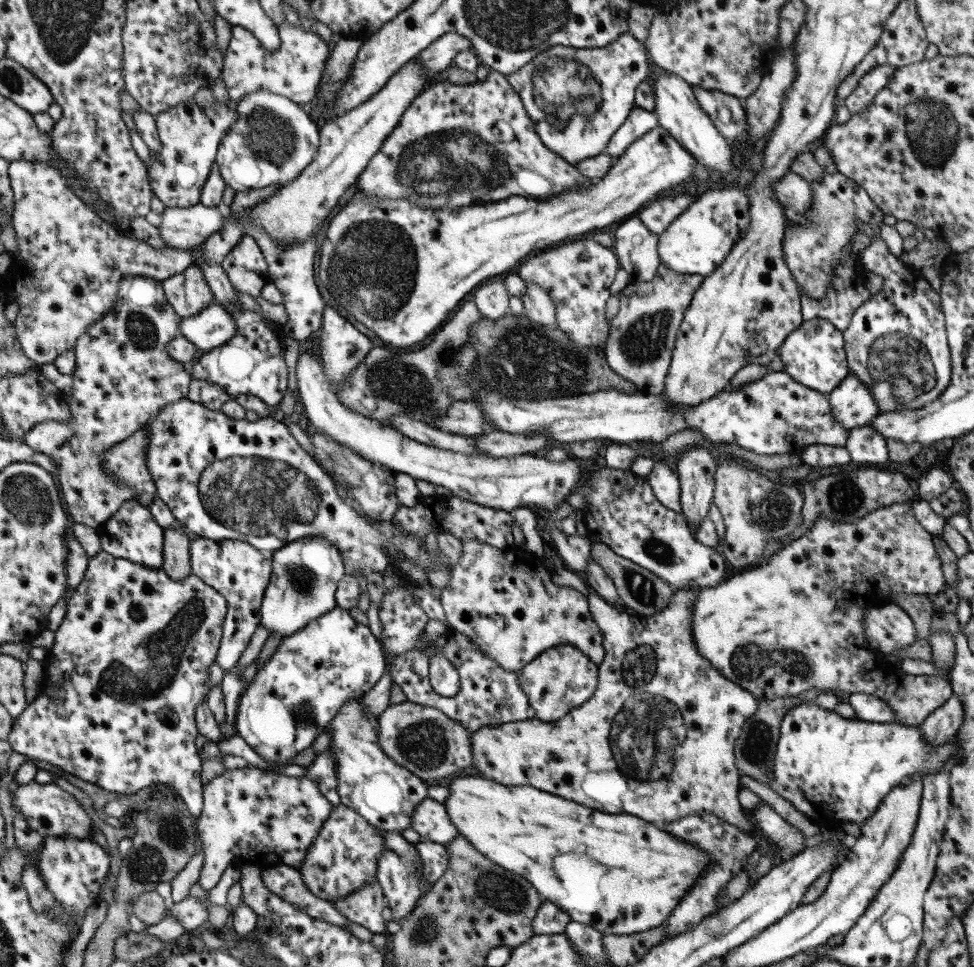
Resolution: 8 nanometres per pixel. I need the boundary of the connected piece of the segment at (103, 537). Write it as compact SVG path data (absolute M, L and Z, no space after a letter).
M136 500L123 502L113 515L97 527L97 530L101 551L145 567L161 568L163 529L157 526L148 508L143 508Z

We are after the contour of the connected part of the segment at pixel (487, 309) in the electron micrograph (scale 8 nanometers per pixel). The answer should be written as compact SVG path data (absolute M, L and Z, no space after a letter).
M492 279L476 287L470 295L481 316L485 319L501 318L508 312L508 298L501 279Z

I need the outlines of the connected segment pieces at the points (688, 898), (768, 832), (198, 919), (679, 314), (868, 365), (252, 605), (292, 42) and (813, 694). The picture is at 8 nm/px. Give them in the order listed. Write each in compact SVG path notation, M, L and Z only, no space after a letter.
M701 811L699 813L689 813L682 817L677 817L673 821L667 821L661 828L663 832L669 832L673 838L696 846L709 858L709 864L704 868L704 872L698 875L693 885L685 891L676 908L666 919L665 929L663 929L663 939L673 938L677 934L687 932L691 926L699 924L701 920L715 915L722 906L718 906L717 896L723 891L723 888L740 874L742 869L742 860L754 851L755 842L752 840L749 832L741 831L739 827L709 813Z
M759 802L757 808L751 808L755 823L762 834L778 846L783 860L790 859L805 848L805 837L801 832L779 817L766 802Z
M170 882L157 884L154 891L163 900L166 909L164 916L172 916L183 925L183 930L193 930L208 920L207 906L203 900L186 896L174 904L170 895Z
M660 264L651 280L631 280L617 294L618 311L609 320L609 334L602 351L612 372L645 394L663 393L677 330L701 280L701 275L677 274Z
M878 234L873 235L869 245L860 252L865 271L881 276L881 290L872 294L851 315L849 324L842 332L843 348L849 374L855 376L871 390L878 410L899 411L923 408L937 399L948 388L951 375L950 354L944 329L939 293L925 281L925 276L914 266L907 266L887 250Z
M199 537L190 542L188 553L190 573L221 594L227 605L215 658L217 666L225 673L236 664L259 624L259 609L269 582L271 559L249 543L237 539L211 540Z
M288 23L279 27L279 30L279 48L275 52L269 52L259 44L252 32L232 26L221 70L227 96L232 104L261 89L285 96L302 107L306 107L315 97L330 46L313 32L305 32L300 27Z
M813 687L795 696L774 698L769 701L765 701L764 699L759 700L755 712L752 712L749 718L741 724L739 736L737 736L737 740L735 740L733 746L733 758L738 772L750 776L761 784L769 784L771 778L773 778L773 752L775 752L779 736L779 721L783 719L785 712L791 710L793 705L814 700L819 694L821 694L820 690Z

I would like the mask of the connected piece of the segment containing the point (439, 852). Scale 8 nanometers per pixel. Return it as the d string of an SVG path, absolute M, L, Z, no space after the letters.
M428 841L412 844L420 861L420 874L427 883L438 880L448 866L448 855L444 845Z

